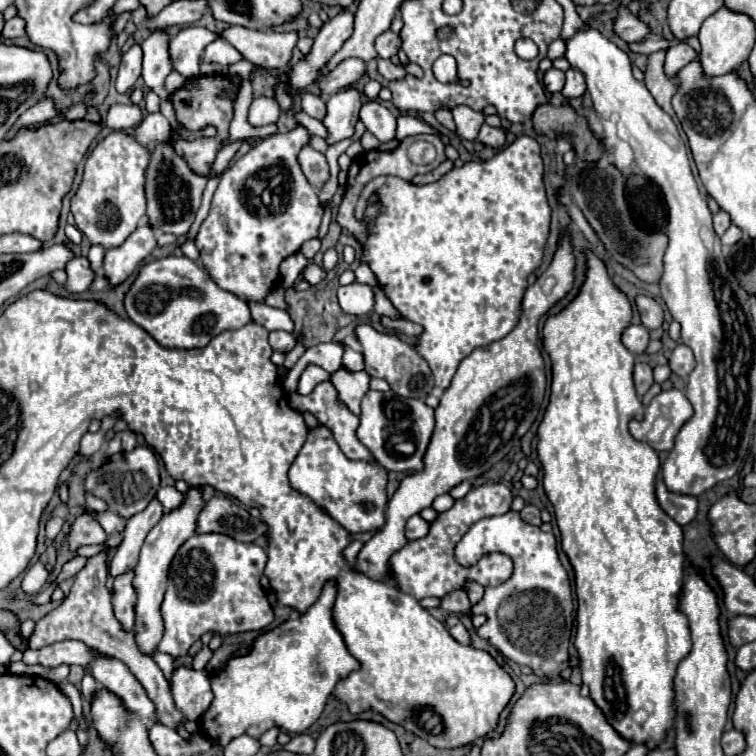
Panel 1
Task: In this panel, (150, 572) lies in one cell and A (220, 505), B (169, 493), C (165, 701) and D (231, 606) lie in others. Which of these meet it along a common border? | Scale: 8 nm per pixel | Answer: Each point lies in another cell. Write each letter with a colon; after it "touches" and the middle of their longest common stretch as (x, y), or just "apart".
A: touches (196, 517)
B: touches (173, 508)
C: touches (139, 649)
D: touches (165, 590)

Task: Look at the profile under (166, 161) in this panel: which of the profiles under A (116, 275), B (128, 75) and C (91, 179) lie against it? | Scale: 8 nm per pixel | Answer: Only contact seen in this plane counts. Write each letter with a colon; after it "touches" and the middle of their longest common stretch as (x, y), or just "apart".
A: touches (150, 226)
B: apart
C: touches (144, 183)

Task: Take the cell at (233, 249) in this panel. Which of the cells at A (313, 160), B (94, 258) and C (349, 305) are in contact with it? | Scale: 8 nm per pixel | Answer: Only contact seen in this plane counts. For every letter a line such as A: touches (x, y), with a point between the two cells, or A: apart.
A: touches (301, 168)
B: apart
C: apart

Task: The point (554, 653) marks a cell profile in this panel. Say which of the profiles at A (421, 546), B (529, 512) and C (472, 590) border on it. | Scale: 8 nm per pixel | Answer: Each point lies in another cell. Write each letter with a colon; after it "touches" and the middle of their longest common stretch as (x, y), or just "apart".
A: touches (467, 531)
B: touches (527, 522)
C: touches (481, 596)

